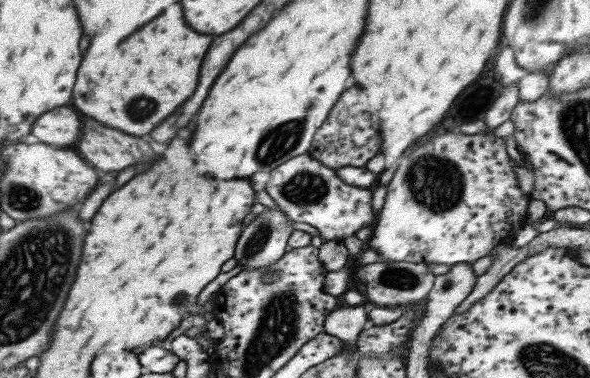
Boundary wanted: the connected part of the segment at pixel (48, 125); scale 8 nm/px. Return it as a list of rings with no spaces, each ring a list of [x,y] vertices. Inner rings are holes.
[[[66,106],[50,110],[32,124],[32,136],[42,144],[58,146],[58,149],[70,146],[80,136],[78,114]]]

